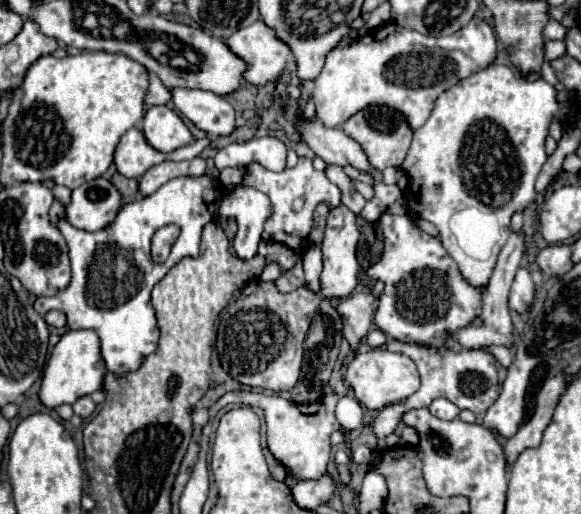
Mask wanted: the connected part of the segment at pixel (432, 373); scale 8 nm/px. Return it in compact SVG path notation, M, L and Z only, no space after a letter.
M391 340L385 346L391 352L401 352L401 354L409 356L417 364L417 370L421 376L421 388L413 396L409 396L407 400L389 404L383 410L379 410L379 416L373 422L373 430L379 438L379 444L377 444L379 452L385 450L385 438L399 428L401 418L407 410L425 408L431 404L433 398L441 396L441 398L451 400L459 408L467 408L475 414L481 414L497 400L497 396L501 392L501 384L507 378L507 370L495 360L495 356L489 352L483 352L483 350L465 350L465 352L453 352L447 348L435 350L435 348L405 344L405 342L397 342L397 340Z

